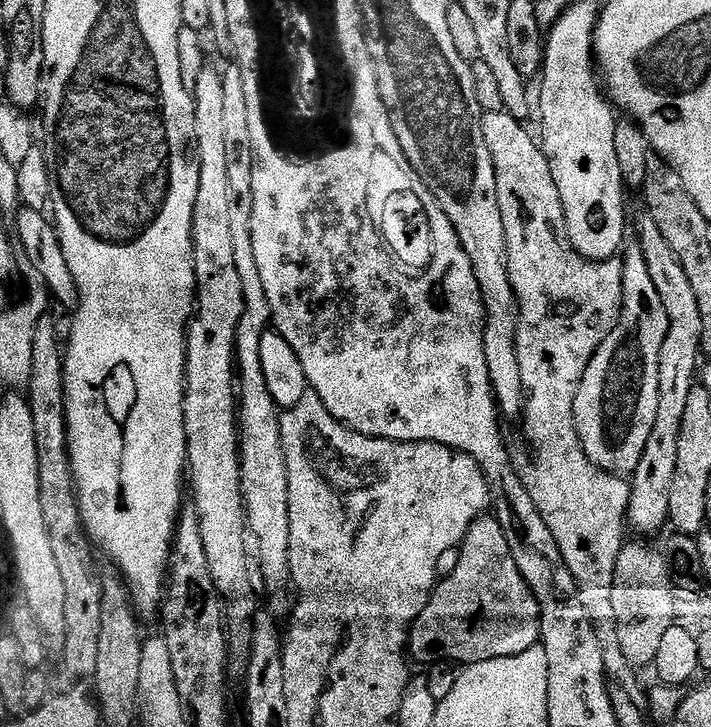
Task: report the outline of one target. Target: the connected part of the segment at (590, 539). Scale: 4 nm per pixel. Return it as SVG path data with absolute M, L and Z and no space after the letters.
M484 112L480 118L482 126L482 138L486 138L486 146L490 146L490 154L494 158L494 170L496 171L496 181L498 182L498 206L502 206L502 226L506 226L506 250L508 251L508 269L510 270L510 282L514 286L516 295L516 306L518 315L516 318L516 354L518 356L518 370L522 372L522 386L525 393L530 394L527 397L522 413L524 420L524 436L532 443L532 480L530 476L530 491L534 498L534 506L538 506L538 514L550 526L550 534L554 534L554 542L558 542L558 550L574 578L580 584L580 593L584 596L584 605L586 606L590 618L594 622L594 630L598 634L598 642L602 648L602 658L604 659L605 673L615 683L622 687L628 693L631 693L632 700L643 705L646 700L645 693L637 692L636 672L633 661L628 659L628 655L622 650L618 642L618 634L612 619L614 618L614 602L612 601L612 583L614 582L614 566L618 562L618 554L626 543L624 537L624 528L626 529L626 517L628 515L628 499L632 493L629 481L623 475L610 472L600 468L585 454L583 446L580 444L578 430L575 426L574 418L574 398L580 385L580 379L586 374L586 366L590 358L598 350L598 346L605 340L608 333L616 326L616 321L620 318L620 310L624 307L624 283L622 274L624 273L624 261L620 258L605 258L600 260L587 260L586 257L578 251L570 242L568 231L566 230L566 218L564 217L564 207L562 198L558 194L558 186L554 186L554 174L550 174L550 162L544 156L543 147L538 143L537 137L532 136L524 129L525 125L511 116L509 112Z

